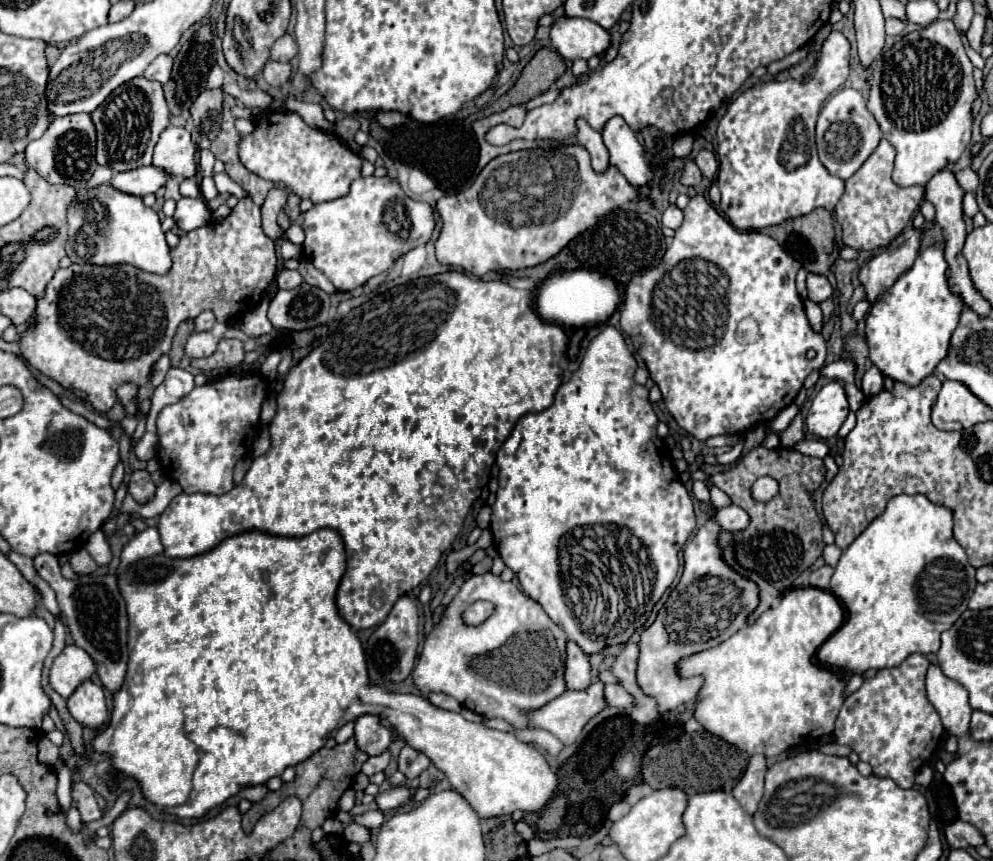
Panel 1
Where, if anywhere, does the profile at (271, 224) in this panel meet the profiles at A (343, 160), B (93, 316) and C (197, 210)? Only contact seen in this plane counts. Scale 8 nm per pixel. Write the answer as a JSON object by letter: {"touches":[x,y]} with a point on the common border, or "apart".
{"A":{"touches":[282,185]},"B":{"touches":[262,226]},"C":"apart"}

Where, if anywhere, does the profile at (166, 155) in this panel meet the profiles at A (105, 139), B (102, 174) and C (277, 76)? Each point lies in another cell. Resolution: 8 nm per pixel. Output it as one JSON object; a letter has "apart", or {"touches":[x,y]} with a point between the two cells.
{"A":{"touches":[156,144]},"B":"apart","C":"apart"}

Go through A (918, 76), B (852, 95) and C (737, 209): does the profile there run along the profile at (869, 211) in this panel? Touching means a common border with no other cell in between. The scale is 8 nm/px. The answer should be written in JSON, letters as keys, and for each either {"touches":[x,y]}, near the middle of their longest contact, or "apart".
{"A":{"touches":[893,166]},"B":{"touches":[865,161]},"C":{"touches":[840,197]}}

